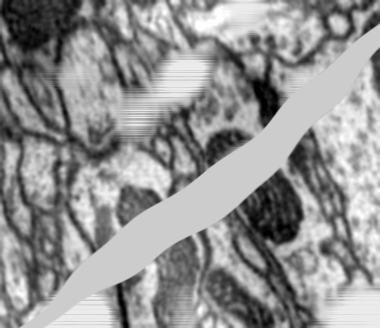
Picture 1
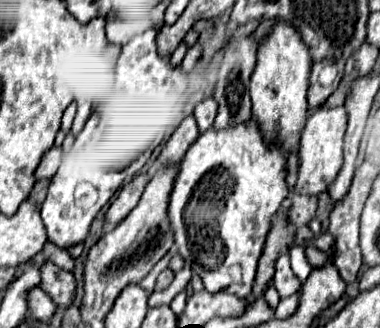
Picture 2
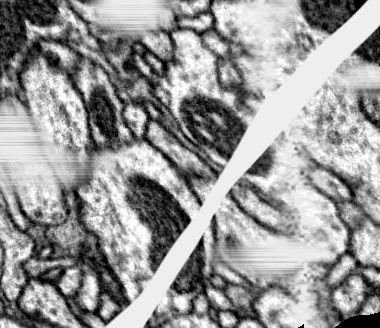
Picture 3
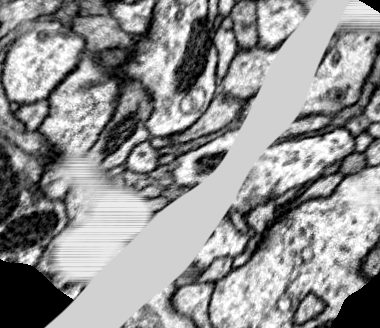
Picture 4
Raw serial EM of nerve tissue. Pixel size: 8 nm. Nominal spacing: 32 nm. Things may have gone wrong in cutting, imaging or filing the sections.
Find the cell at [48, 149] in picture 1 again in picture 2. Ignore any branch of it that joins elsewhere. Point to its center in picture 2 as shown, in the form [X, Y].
[322, 143]

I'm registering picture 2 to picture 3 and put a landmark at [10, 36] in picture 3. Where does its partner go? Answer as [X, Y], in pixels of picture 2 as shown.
[304, 9]

